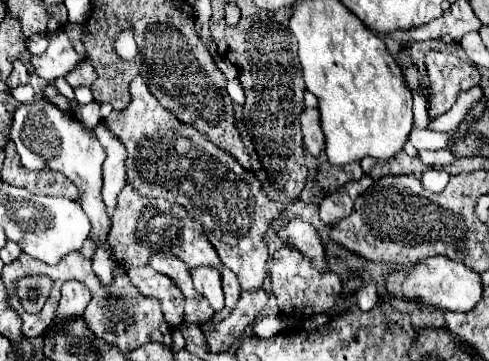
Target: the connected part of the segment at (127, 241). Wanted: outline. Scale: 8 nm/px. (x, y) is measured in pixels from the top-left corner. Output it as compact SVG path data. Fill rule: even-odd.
M128 182L118 194L118 202L112 216L110 244L112 250L116 252L118 264L126 268L146 266L148 258L154 252L174 254L180 260L184 260L190 268L198 268L198 266L220 268L220 258L214 246L210 244L210 240L206 238L206 234L202 232L202 226L192 216L188 216L182 206L178 204L172 206L168 200L160 200L160 198L154 200L154 198L138 196L132 192L132 186L128 186Z

